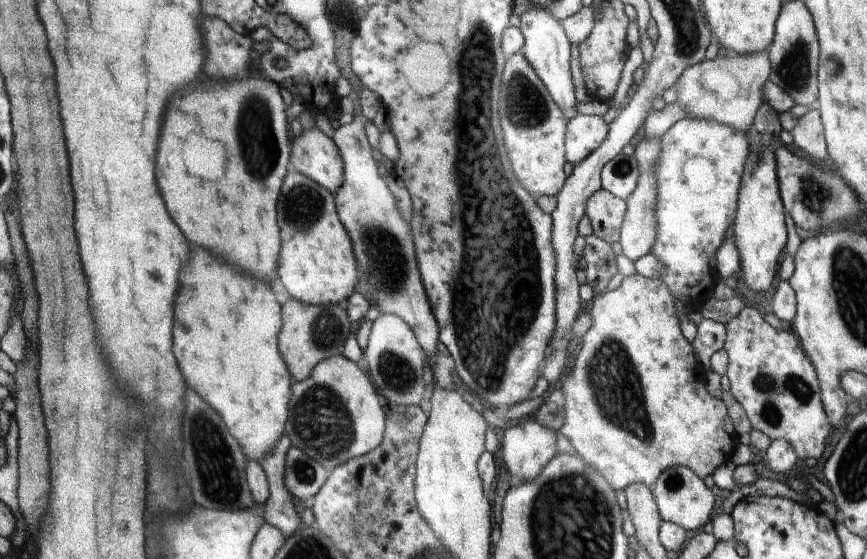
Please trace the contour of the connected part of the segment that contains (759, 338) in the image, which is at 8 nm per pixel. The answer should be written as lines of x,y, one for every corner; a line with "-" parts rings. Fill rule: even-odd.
752,307
742,308
737,316
726,324
726,340
723,349
729,354
726,376
729,378
729,391
740,402
751,420
754,429
768,435
772,440
784,438
795,447
800,458
810,458
810,454
822,454
826,448
826,438
832,430
822,402
820,402
820,384
810,360
804,356
800,343
792,334
783,329
774,330
768,326
762,316

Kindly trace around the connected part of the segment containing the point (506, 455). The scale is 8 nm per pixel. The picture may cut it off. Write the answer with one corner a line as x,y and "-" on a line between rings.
535,415
513,422
506,430
500,432
504,464
513,481
525,485
526,482
534,482
540,476
543,469
558,453
556,434
557,432
551,427
545,427
543,423
536,422

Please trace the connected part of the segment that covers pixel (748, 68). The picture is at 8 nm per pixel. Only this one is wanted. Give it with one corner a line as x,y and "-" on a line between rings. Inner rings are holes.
770,49
758,54
722,53
715,59
704,59
682,72
676,81
676,101
690,118
716,120
748,133
755,122
756,113
762,108
762,93
771,73

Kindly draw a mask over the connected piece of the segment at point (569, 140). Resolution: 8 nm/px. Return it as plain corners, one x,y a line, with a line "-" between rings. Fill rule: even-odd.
577,114
566,126
566,160
579,165
607,140
607,136
608,126
602,117

